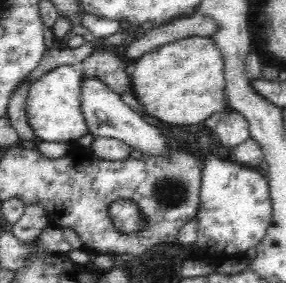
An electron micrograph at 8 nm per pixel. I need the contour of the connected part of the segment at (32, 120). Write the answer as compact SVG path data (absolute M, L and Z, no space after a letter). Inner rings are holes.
M62 65L46 72L30 85L26 100L26 120L39 140L73 144L89 133L81 112L82 75L78 66Z

